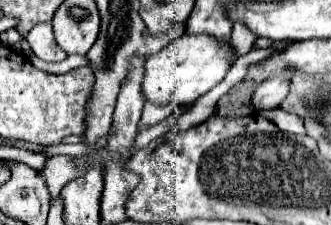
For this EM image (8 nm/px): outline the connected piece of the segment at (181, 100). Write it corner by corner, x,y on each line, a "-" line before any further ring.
180,36
158,54
150,56
144,64
144,80
142,94
146,102
152,104
172,104
178,108
188,108
194,100
204,96
210,88
214,88
230,70
234,54
228,42
218,42
210,36

